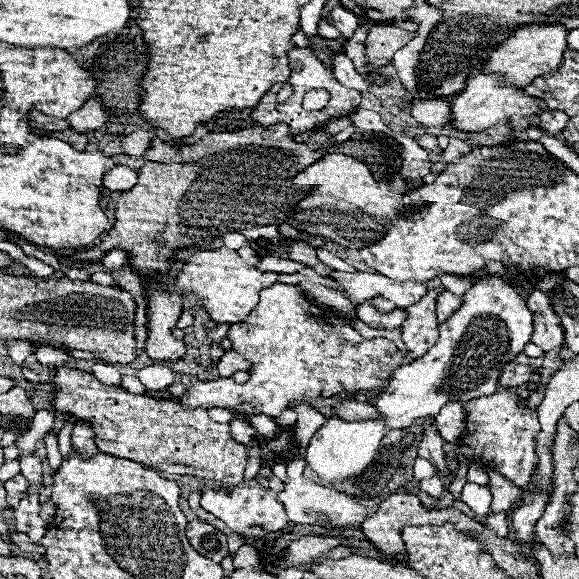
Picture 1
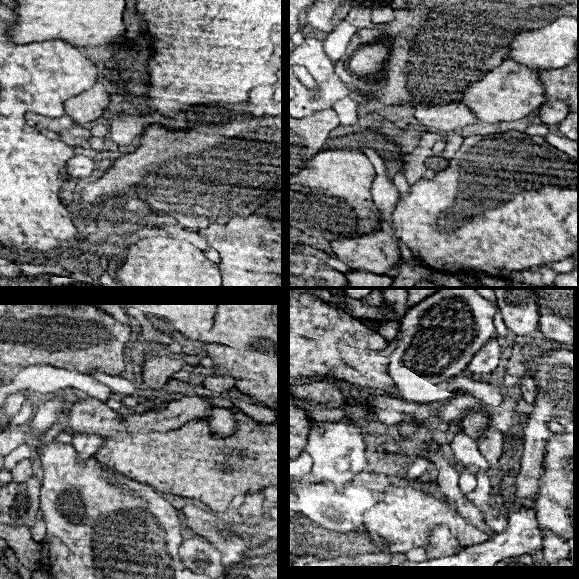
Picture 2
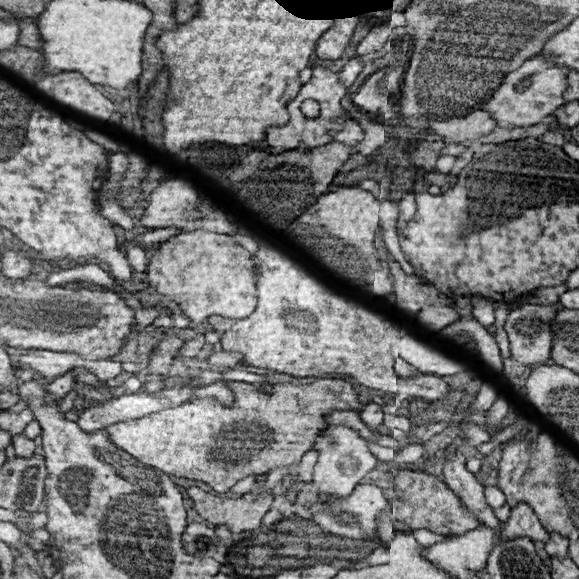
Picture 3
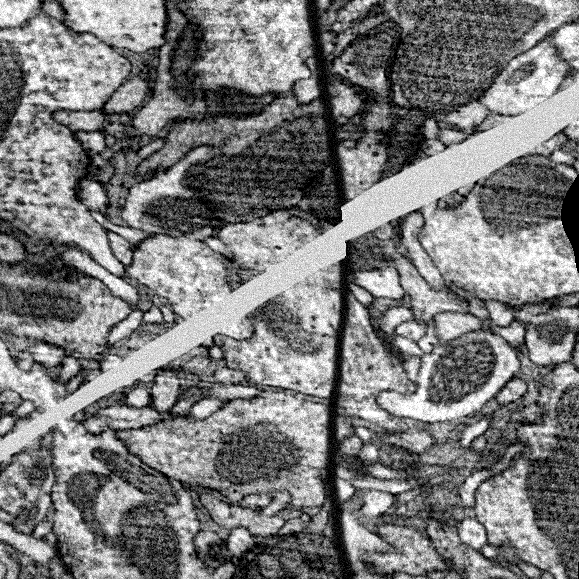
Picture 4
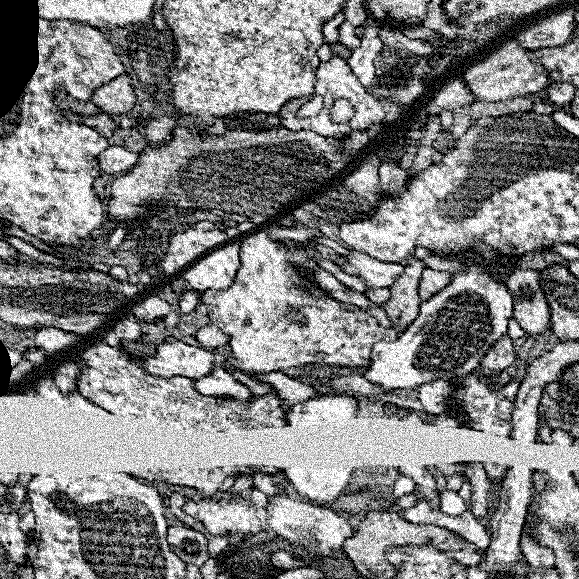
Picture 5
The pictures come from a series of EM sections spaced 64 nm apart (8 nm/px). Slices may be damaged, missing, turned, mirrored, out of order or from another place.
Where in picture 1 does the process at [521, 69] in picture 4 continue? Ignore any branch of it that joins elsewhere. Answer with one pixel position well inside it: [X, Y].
[484, 103]

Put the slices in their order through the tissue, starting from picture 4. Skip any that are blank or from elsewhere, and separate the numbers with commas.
4, 3, 2, 5, 1

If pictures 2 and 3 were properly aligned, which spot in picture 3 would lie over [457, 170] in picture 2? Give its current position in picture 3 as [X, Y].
[465, 184]

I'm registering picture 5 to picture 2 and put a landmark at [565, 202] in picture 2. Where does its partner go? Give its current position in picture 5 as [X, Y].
[578, 185]

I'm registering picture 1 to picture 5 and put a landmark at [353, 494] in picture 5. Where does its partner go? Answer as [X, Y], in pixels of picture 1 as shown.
[373, 479]

